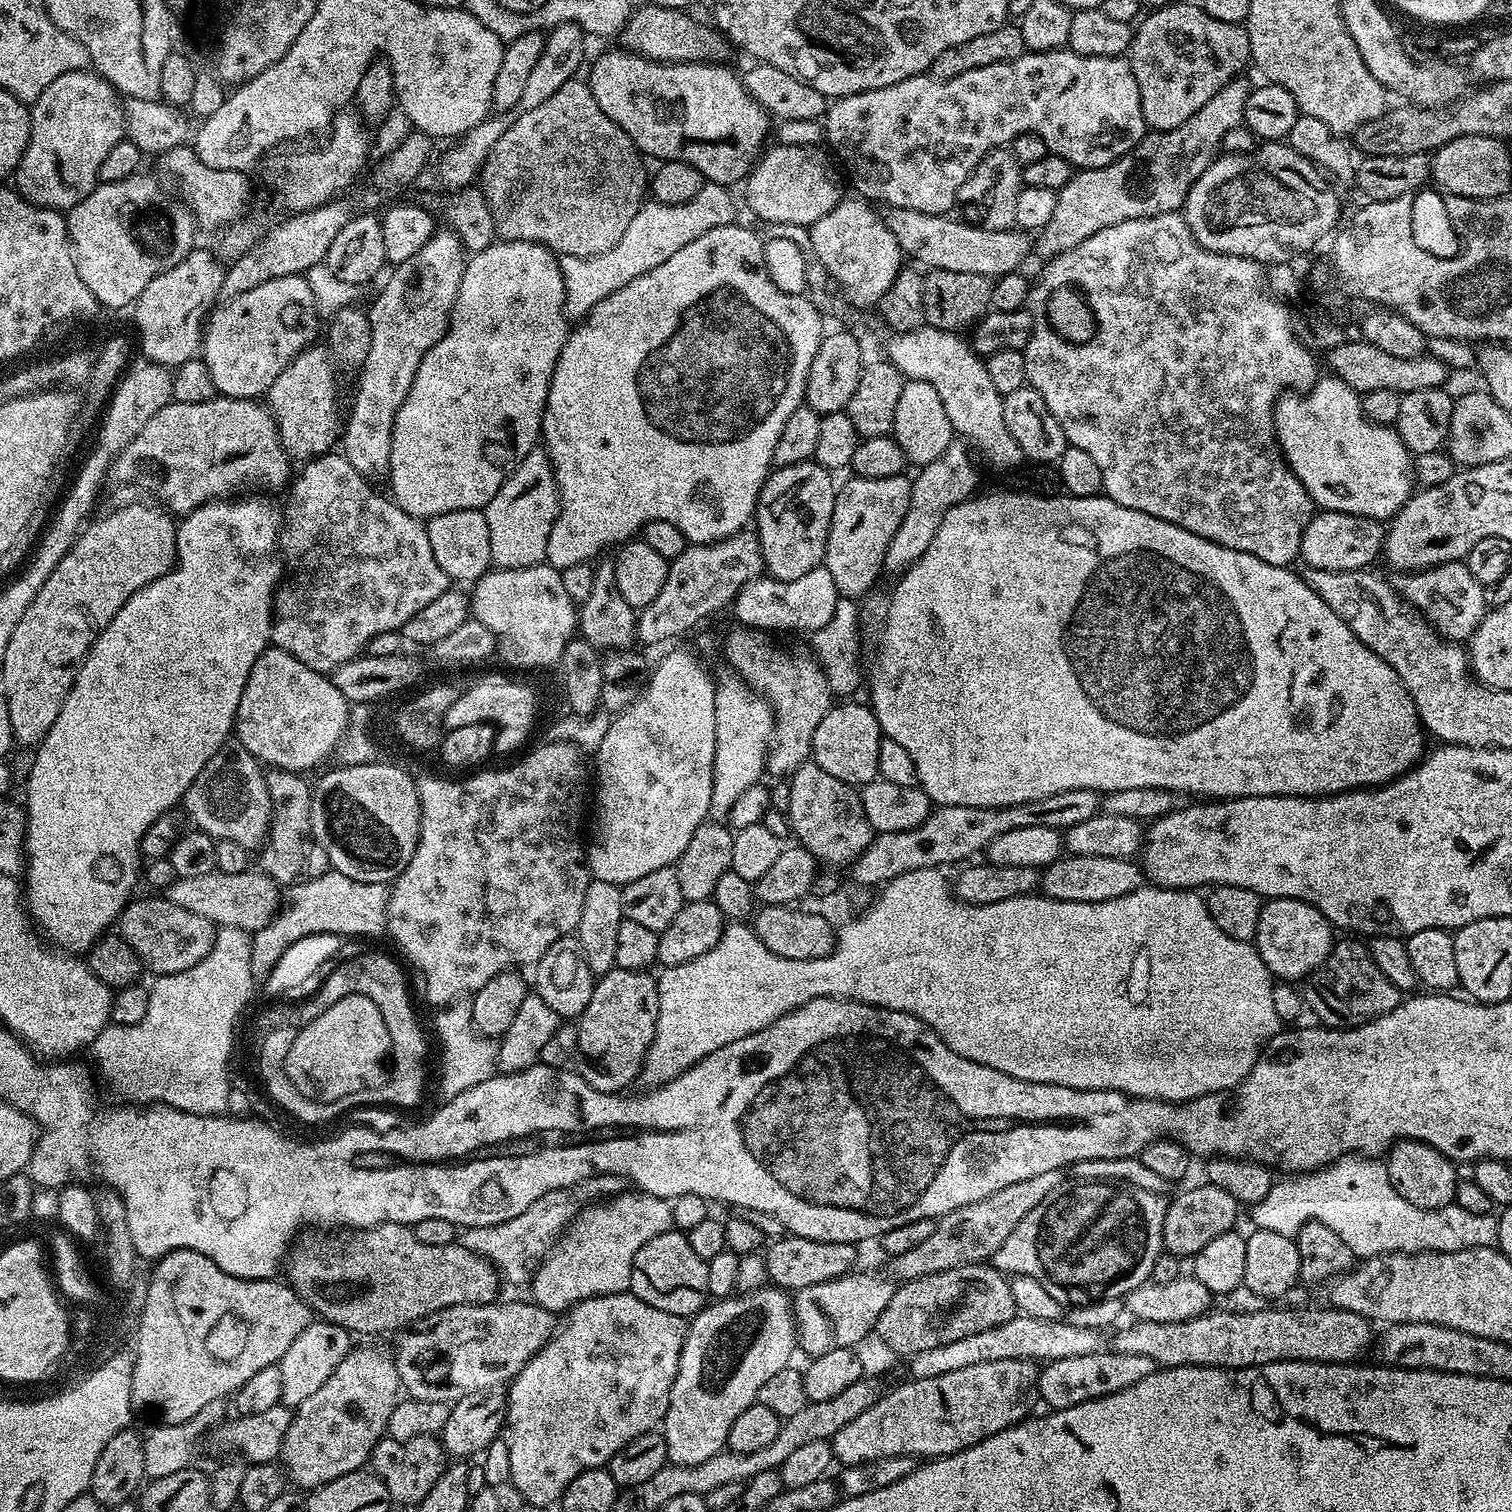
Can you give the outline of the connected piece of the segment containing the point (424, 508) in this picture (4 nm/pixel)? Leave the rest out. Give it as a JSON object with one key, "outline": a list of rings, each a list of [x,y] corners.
{"outline":[[[500,240],[493,242],[486,250],[475,253],[465,263],[461,285],[458,286],[456,300],[452,306],[448,332],[421,358],[421,364],[417,368],[417,373],[414,374],[414,380],[410,383],[409,393],[406,394],[394,418],[386,476],[387,479],[392,479],[391,499],[401,510],[417,518],[431,518],[454,510],[470,510],[471,508],[483,510],[488,505],[490,498],[498,494],[502,482],[506,482],[506,478],[514,471],[520,460],[526,458],[526,454],[530,454],[541,439],[550,378],[554,374],[558,354],[566,342],[569,331],[570,321],[564,314],[564,283],[560,273],[560,261],[556,253],[551,252],[546,246],[521,240]]]}

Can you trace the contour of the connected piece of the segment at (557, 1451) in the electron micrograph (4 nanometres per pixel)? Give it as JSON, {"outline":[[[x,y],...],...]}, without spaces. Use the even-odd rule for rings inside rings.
{"outline":[[[632,1291],[619,1292],[618,1294],[606,1294],[605,1296],[595,1296],[594,1298],[586,1298],[582,1302],[578,1302],[572,1308],[569,1308],[563,1317],[562,1323],[559,1325],[558,1331],[552,1337],[552,1341],[546,1346],[542,1346],[542,1350],[538,1350],[538,1354],[534,1354],[530,1358],[530,1362],[526,1362],[526,1366],[522,1366],[522,1370],[507,1385],[508,1406],[504,1409],[504,1426],[502,1429],[502,1439],[506,1442],[506,1451],[510,1454],[510,1482],[518,1490],[518,1494],[522,1494],[525,1505],[532,1504],[552,1504],[555,1505],[562,1493],[566,1490],[566,1486],[570,1486],[570,1482],[574,1482],[574,1478],[578,1478],[578,1474],[582,1474],[591,1468],[603,1468],[607,1465],[610,1458],[614,1458],[614,1454],[618,1454],[618,1450],[622,1450],[622,1446],[626,1446],[626,1442],[634,1442],[634,1438],[638,1438],[638,1434],[646,1434],[653,1431],[663,1421],[666,1410],[670,1406],[670,1390],[674,1386],[674,1374],[678,1374],[678,1358],[680,1357],[680,1347],[686,1342],[686,1334],[688,1333],[688,1320],[678,1314],[666,1313],[665,1310],[658,1310],[654,1307],[642,1302],[641,1298],[635,1296]]]}

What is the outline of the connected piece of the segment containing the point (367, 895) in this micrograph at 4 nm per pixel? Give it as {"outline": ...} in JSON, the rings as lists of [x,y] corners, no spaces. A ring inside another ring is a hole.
{"outline":[[[330,870],[318,878],[305,884],[297,884],[291,889],[292,897],[287,897],[287,906],[279,909],[278,915],[266,926],[252,932],[252,945],[250,946],[250,970],[257,981],[264,982],[278,960],[294,942],[306,938],[307,935],[321,935],[328,932],[343,938],[350,936],[372,936],[375,932],[383,933],[388,922],[388,884],[367,884],[354,882],[354,878],[346,878],[346,874]]]}

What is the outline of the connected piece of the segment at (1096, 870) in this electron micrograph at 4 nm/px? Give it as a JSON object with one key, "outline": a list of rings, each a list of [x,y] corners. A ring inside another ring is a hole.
{"outline":[[[1064,854],[1042,872],[1043,895],[1062,902],[1110,902],[1110,898],[1122,898],[1122,894],[1130,894],[1145,884],[1144,869],[1132,858],[1123,860]]]}

